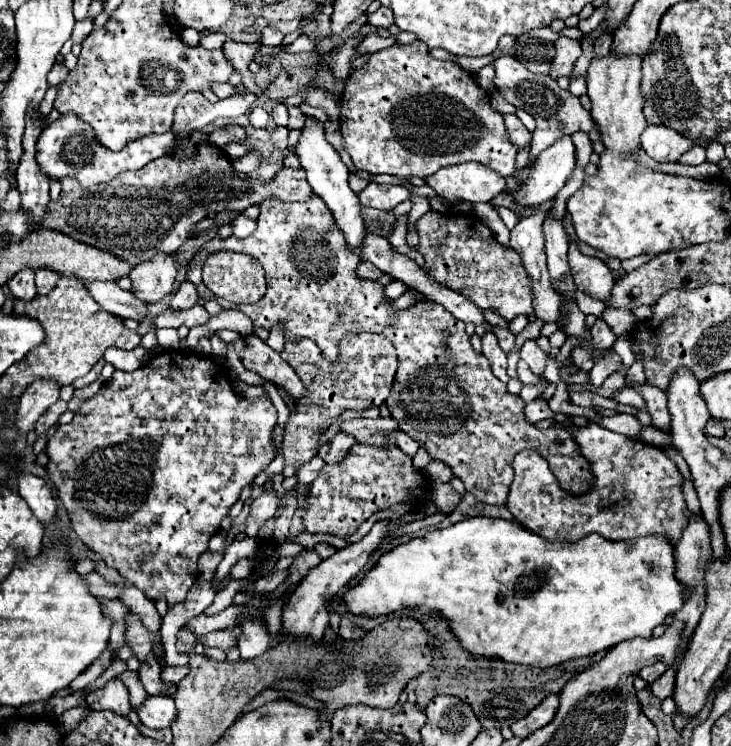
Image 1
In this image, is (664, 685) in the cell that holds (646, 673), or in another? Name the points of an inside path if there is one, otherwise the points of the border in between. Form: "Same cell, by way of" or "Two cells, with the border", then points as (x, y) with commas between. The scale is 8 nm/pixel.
Two cells, with the border (649, 684), (652, 684), (656, 679), (658, 679), (658, 677), (660, 677), (660, 675), (663, 675), (669, 669), (669, 666)

